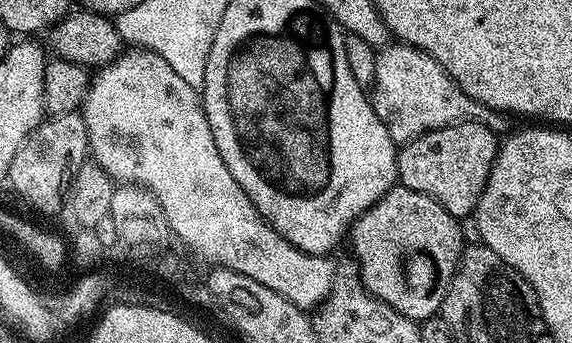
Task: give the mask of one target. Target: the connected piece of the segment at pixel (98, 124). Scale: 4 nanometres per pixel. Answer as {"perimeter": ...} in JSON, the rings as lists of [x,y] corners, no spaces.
{"perimeter":[[[145,49],[128,51],[119,54],[118,58],[112,60],[111,63],[107,63],[105,67],[97,68],[93,72],[90,87],[86,90],[86,97],[82,101],[80,114],[86,123],[86,142],[93,162],[101,165],[109,173],[111,179],[141,185],[157,198],[158,203],[162,206],[164,217],[167,218],[167,225],[178,236],[183,248],[191,247],[200,258],[207,259],[210,265],[227,267],[236,273],[244,273],[244,277],[252,277],[252,281],[260,281],[260,285],[268,285],[268,289],[280,293],[280,297],[292,301],[292,305],[303,309],[317,308],[324,302],[326,294],[330,292],[330,286],[334,283],[335,264],[330,264],[331,260],[325,255],[305,255],[300,249],[296,249],[296,245],[284,241],[284,237],[280,237],[280,233],[276,233],[276,229],[272,229],[272,225],[268,225],[268,221],[259,213],[256,205],[252,205],[252,201],[248,201],[248,193],[244,193],[244,189],[240,189],[240,185],[236,185],[236,177],[232,177],[232,173],[228,173],[228,165],[224,165],[224,157],[220,157],[220,153],[216,149],[216,141],[212,137],[212,129],[208,129],[208,117],[204,113],[196,88],[188,85],[188,81],[184,81],[184,77],[179,77],[172,70],[172,65],[168,65],[168,61],[164,61],[155,51]]]}

